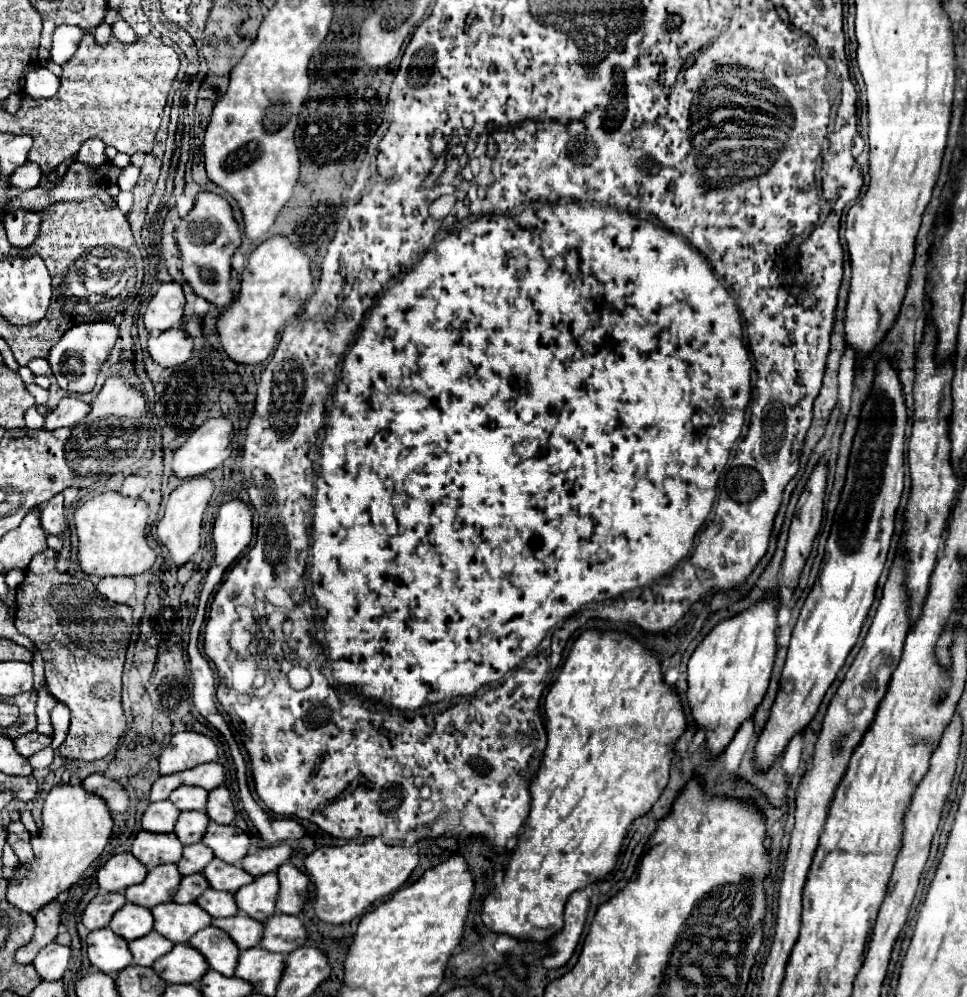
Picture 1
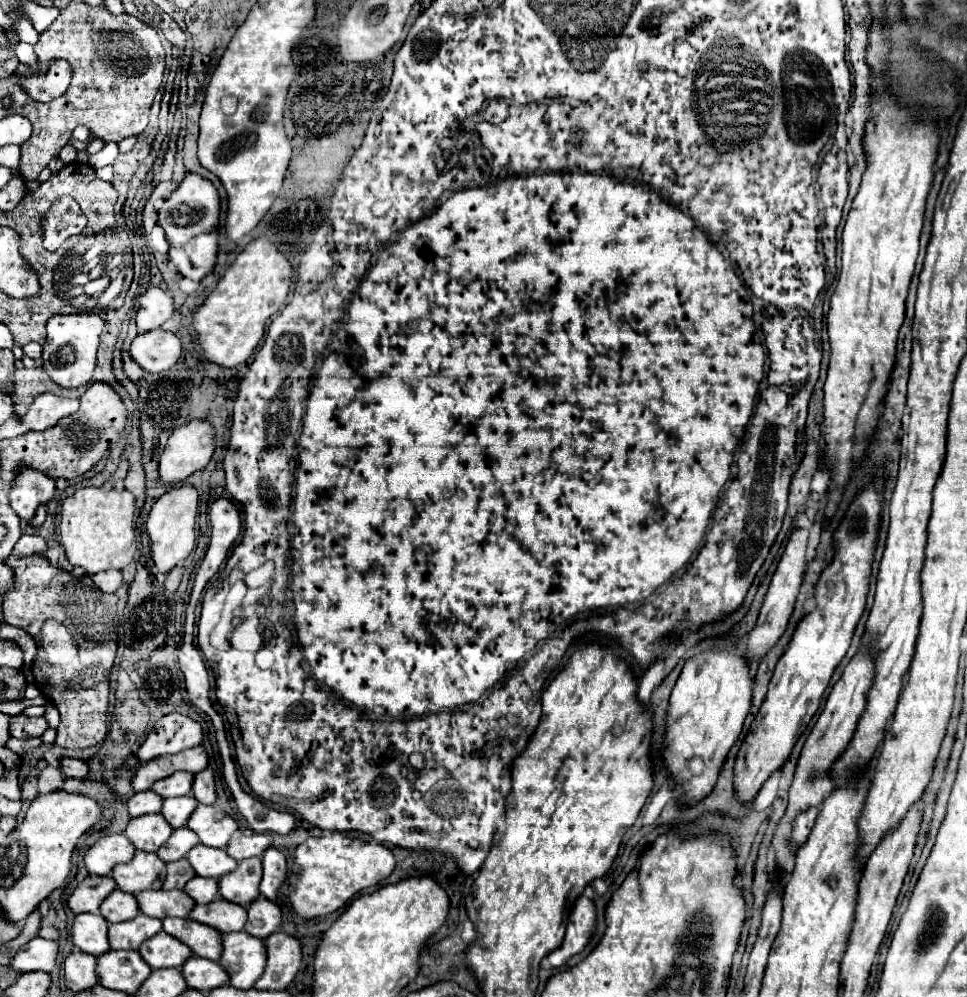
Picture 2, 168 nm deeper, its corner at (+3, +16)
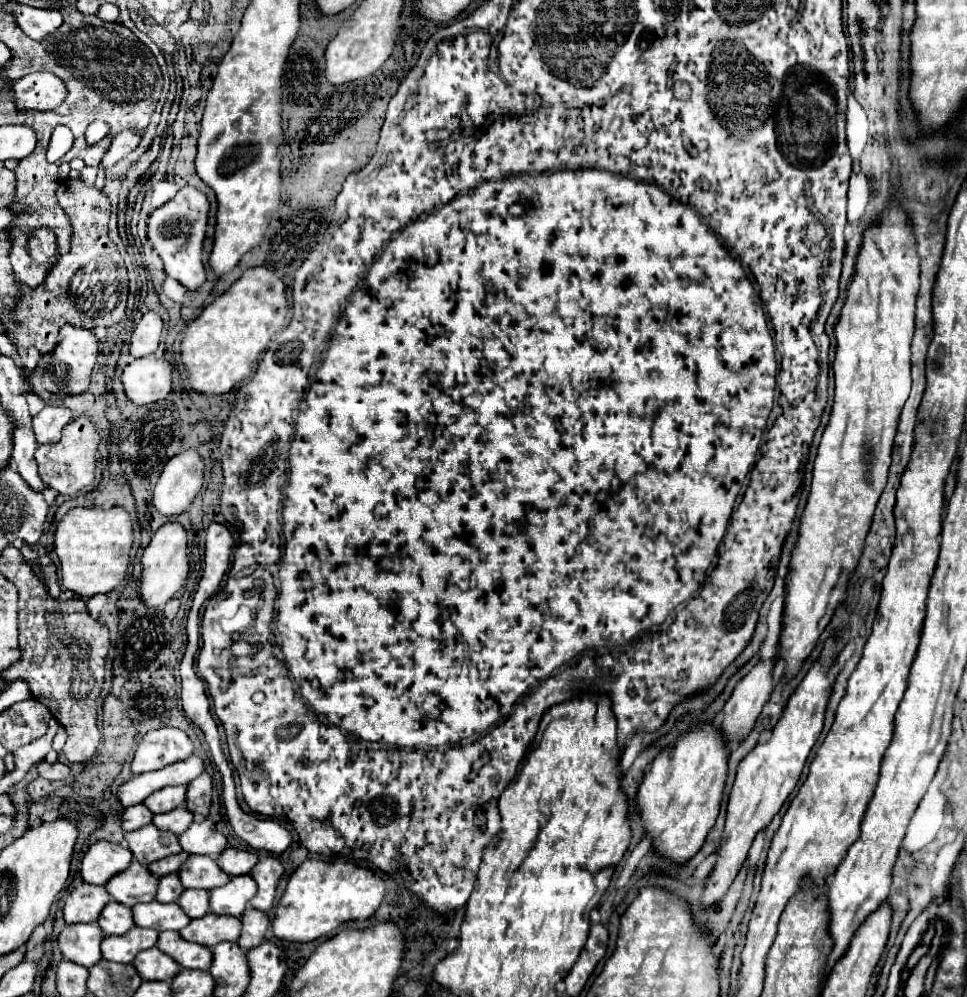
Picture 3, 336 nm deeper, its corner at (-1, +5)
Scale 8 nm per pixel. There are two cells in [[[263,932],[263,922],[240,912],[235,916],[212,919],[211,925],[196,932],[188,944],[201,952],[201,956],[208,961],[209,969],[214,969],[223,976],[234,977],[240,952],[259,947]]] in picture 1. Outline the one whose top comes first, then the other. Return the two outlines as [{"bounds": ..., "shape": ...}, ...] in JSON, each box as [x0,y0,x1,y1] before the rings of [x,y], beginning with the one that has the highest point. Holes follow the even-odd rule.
[{"bounds":[211,912,264,951],"shape":[[[241,912],[231,917],[212,919],[211,925],[227,932],[241,951],[259,947],[264,932],[263,922]]]},{"bounds":[188,925,241,977],"shape":[[[208,925],[196,932],[188,944],[201,952],[201,956],[208,961],[209,969],[214,969],[223,976],[234,977],[241,950],[227,932]]]}]

